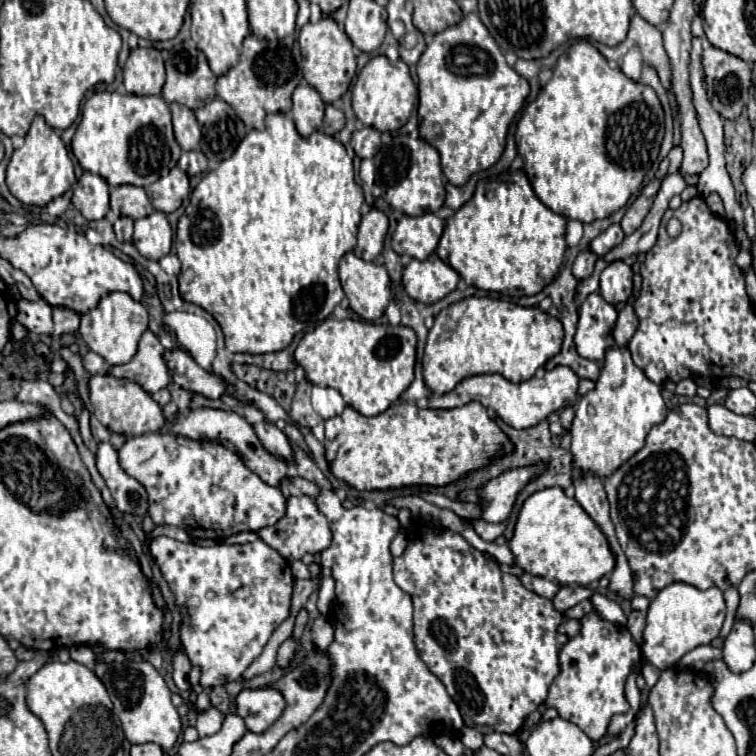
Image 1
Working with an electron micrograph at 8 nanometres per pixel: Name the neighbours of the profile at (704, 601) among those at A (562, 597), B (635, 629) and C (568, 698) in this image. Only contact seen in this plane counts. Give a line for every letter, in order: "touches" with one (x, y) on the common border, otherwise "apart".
A: apart
B: touches (643, 629)
C: touches (641, 651)

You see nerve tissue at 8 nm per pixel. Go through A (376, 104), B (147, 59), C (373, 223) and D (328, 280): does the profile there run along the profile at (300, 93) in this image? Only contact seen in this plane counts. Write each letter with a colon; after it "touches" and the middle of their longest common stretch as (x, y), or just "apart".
A: apart
B: apart
C: apart
D: touches (298, 131)

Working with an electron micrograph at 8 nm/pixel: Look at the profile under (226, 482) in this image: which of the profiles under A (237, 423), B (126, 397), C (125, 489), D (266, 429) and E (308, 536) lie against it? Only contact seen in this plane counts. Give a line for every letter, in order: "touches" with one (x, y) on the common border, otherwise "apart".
A: touches (231, 451)
B: touches (143, 433)
C: touches (135, 479)
D: apart
E: touches (278, 519)

